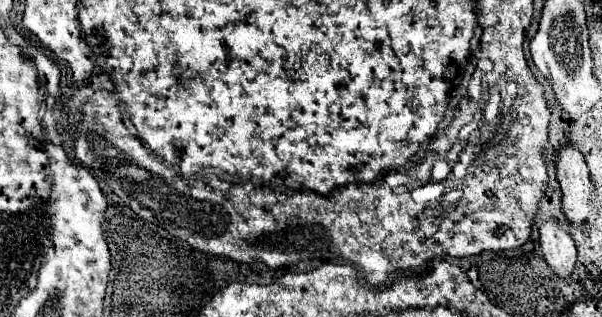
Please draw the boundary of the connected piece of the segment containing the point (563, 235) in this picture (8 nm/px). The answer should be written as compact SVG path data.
M540 221L540 247L546 263L560 275L568 277L576 263L574 237L558 221Z

